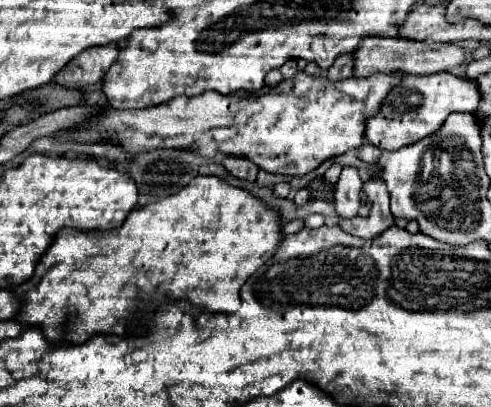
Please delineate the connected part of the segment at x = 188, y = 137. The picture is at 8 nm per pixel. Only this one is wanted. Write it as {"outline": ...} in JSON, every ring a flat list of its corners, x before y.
{"outline":[[300,70,294,78,282,80,276,86,264,86,258,92,236,92,236,94,220,94,220,92,204,92,202,96,178,96,166,104,142,108,142,110,106,110,98,120,92,120,92,126,80,128,74,138,82,138,84,142,94,142,98,138,110,138,120,142,126,152,138,154,140,150,154,148,198,148,202,156,212,158,216,152,222,154,238,154,250,158,256,166,288,176,304,176,312,172,318,164,328,158,340,156,348,150,356,150,364,144,366,120,376,116,382,108,384,98,390,94,398,82,402,82,402,72,382,74,376,72,372,76,360,78,350,76,344,80,330,80,322,76,310,76]]}

